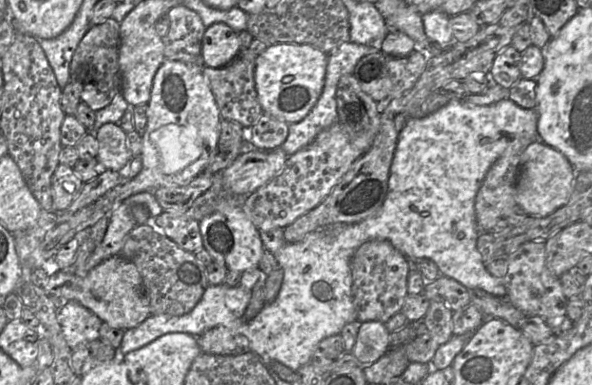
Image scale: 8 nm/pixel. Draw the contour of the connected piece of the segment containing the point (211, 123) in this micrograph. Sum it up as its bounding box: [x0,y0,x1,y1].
[23,59,220,270]

